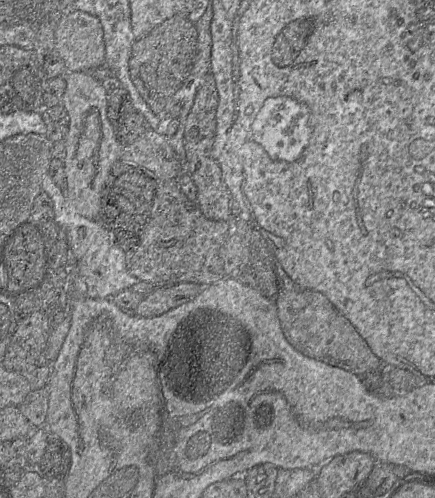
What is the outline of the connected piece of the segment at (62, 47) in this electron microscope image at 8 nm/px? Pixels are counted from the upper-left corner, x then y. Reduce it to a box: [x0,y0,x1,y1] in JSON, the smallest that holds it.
[54,10,105,72]

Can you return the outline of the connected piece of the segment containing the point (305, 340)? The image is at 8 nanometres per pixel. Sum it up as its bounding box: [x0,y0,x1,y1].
[275,259,387,375]

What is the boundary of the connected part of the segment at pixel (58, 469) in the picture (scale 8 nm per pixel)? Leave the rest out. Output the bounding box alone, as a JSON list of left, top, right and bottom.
[27,435,71,480]

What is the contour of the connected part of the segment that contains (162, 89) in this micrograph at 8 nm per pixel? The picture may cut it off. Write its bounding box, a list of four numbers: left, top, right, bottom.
[129,15,198,115]

